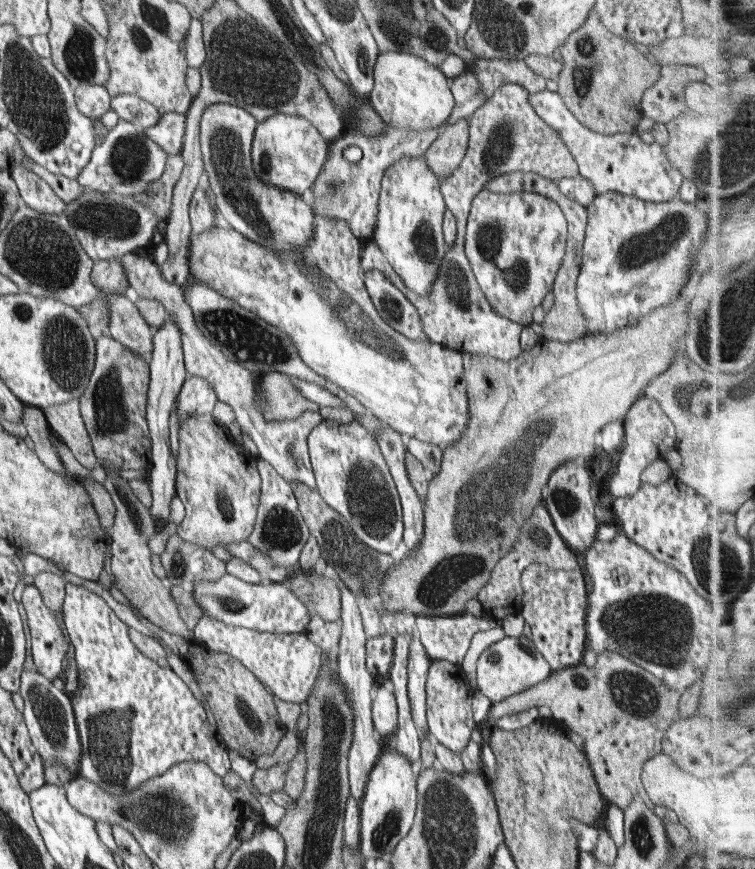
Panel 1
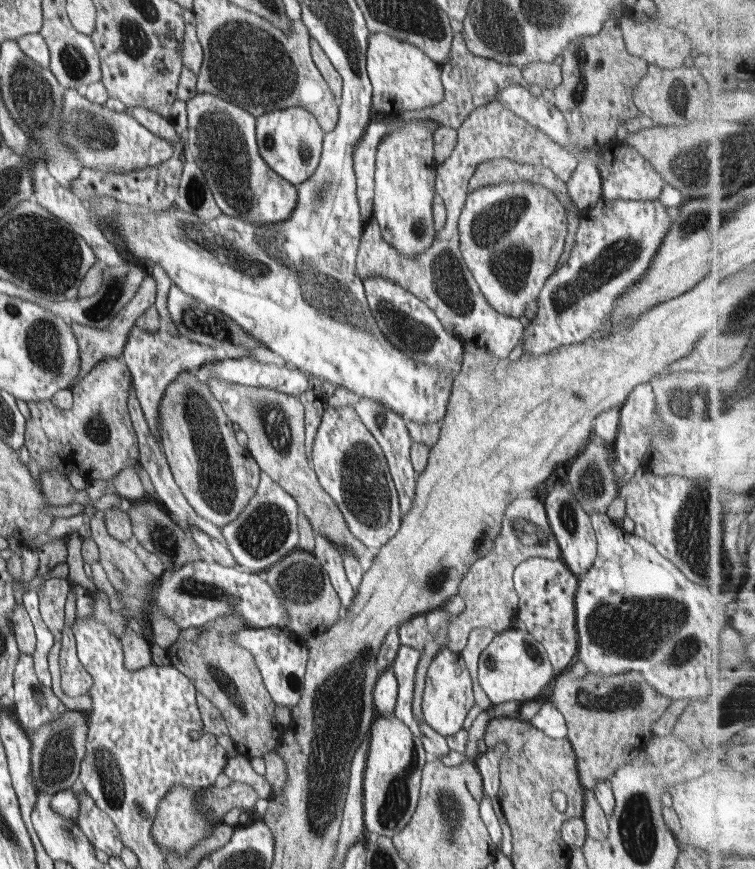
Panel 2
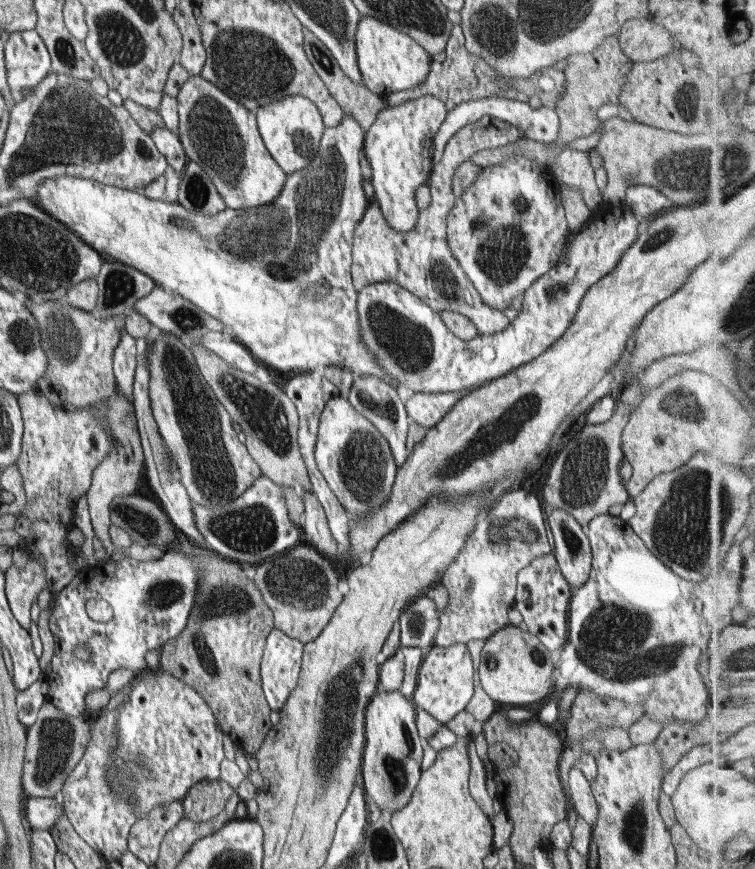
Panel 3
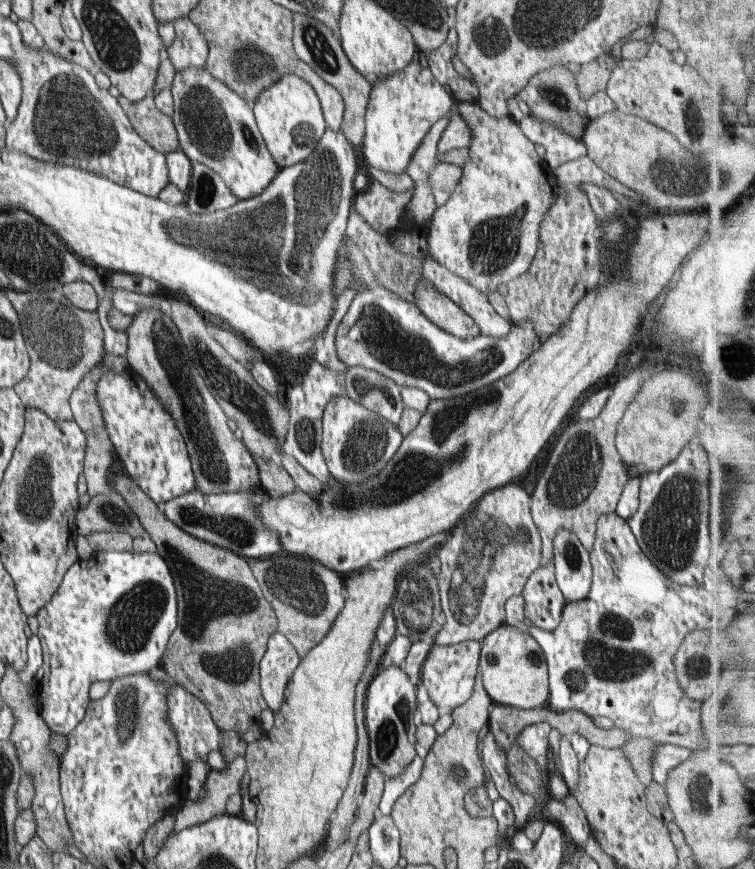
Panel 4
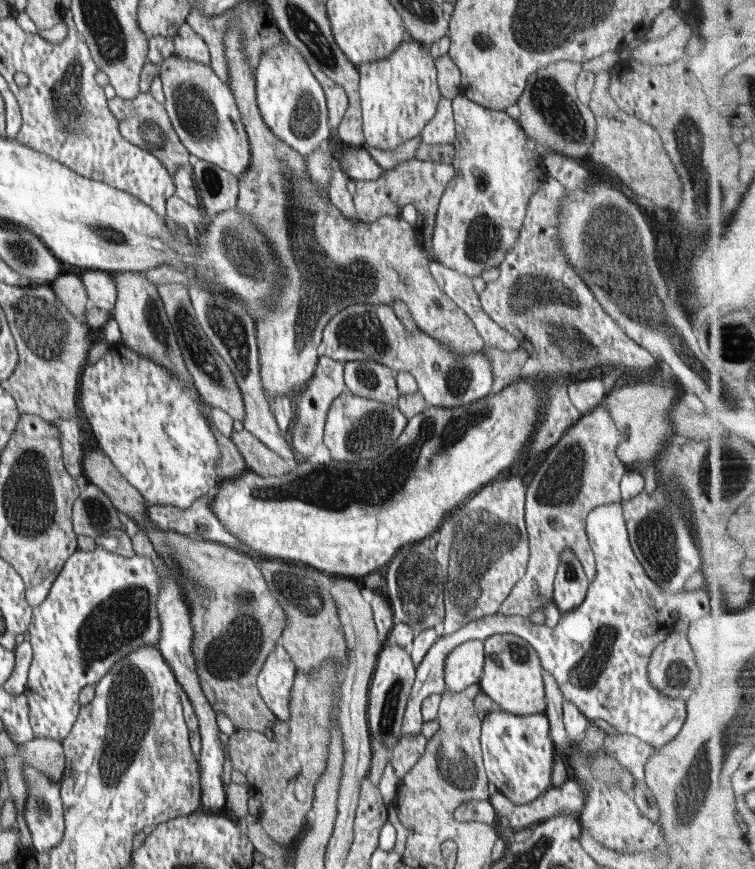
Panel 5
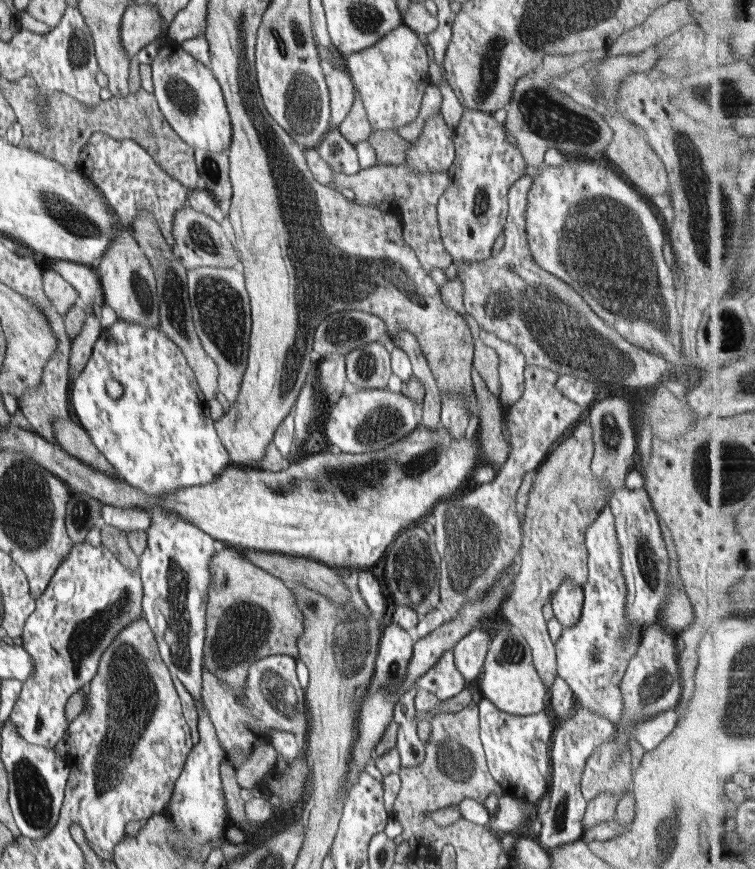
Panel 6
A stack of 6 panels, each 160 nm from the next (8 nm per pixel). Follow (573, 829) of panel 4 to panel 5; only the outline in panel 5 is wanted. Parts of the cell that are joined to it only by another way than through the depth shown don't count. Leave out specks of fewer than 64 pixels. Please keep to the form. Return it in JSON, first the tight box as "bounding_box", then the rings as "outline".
{"bounding_box":[488,776,586,830],"outline":[[[570,776],[562,786],[551,786],[544,794],[528,804],[514,804],[500,793],[488,799],[498,818],[506,817],[509,820],[508,826],[513,830],[520,830],[533,827],[546,818],[558,816],[565,810],[575,812],[579,817],[586,795],[579,781]]]}

